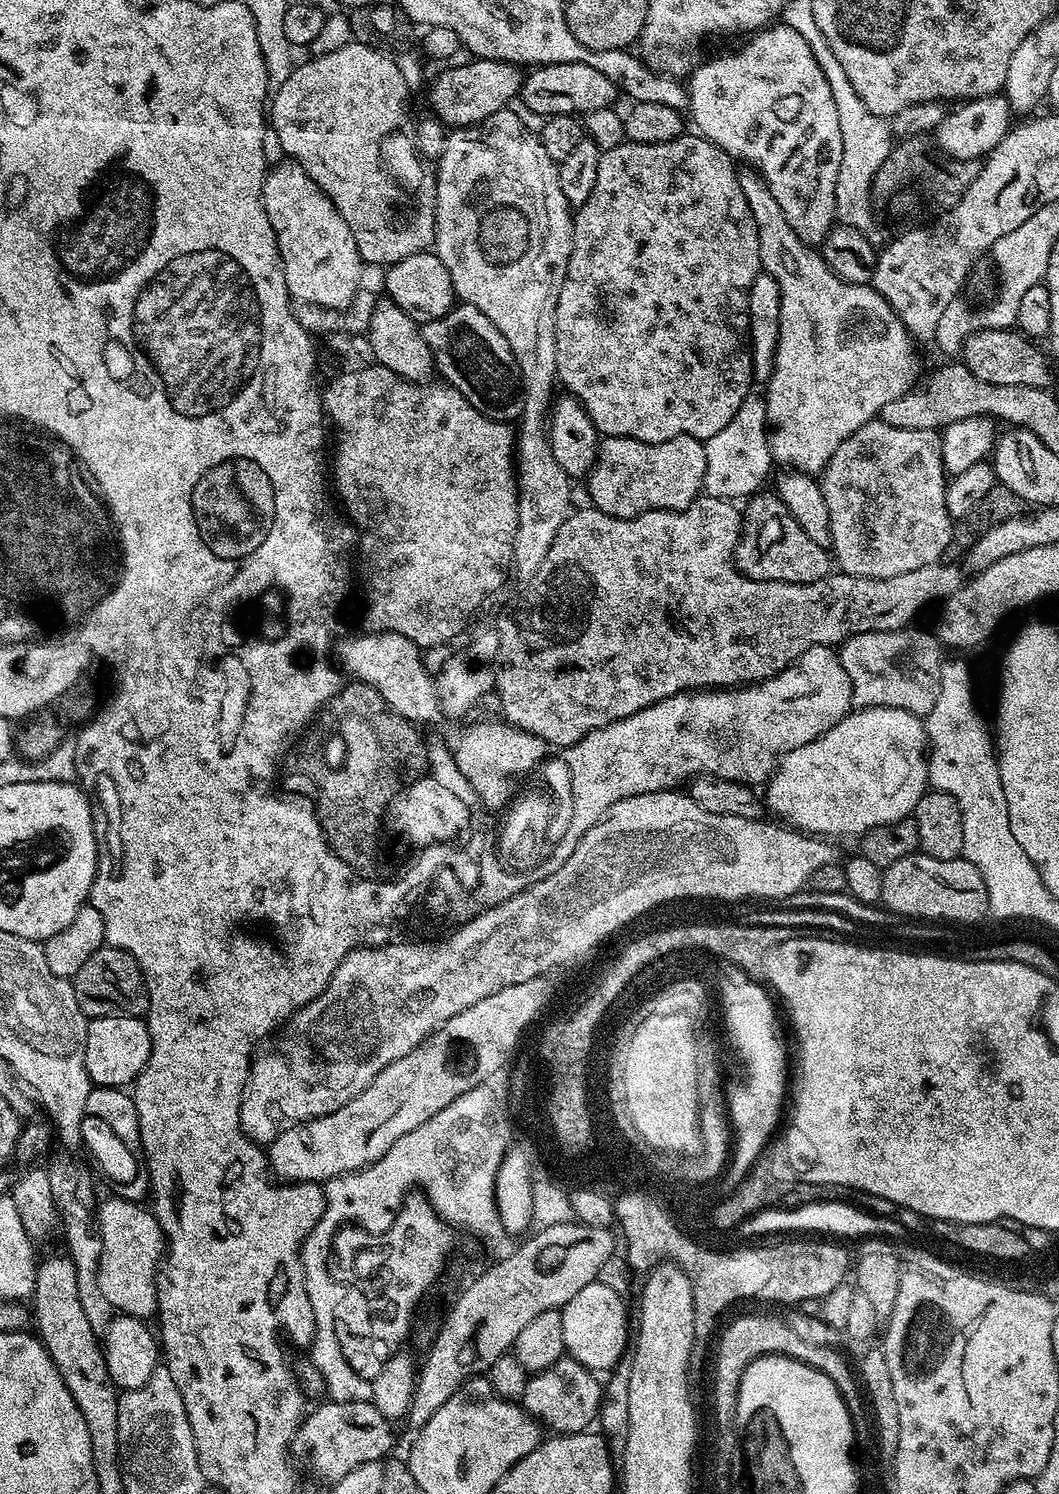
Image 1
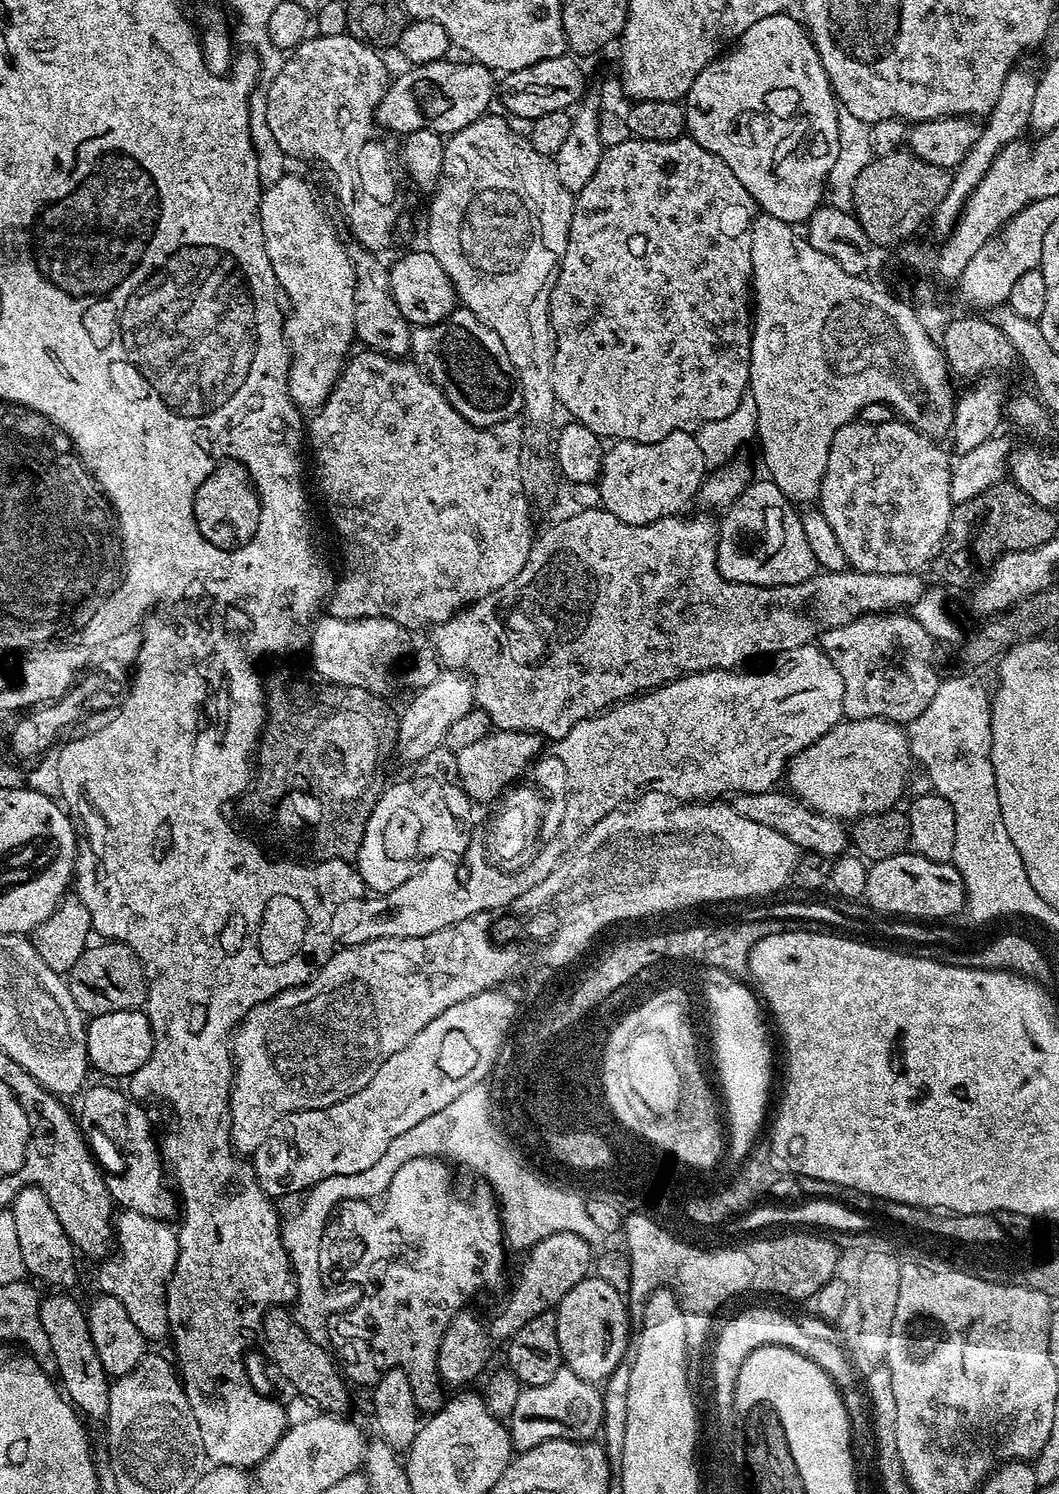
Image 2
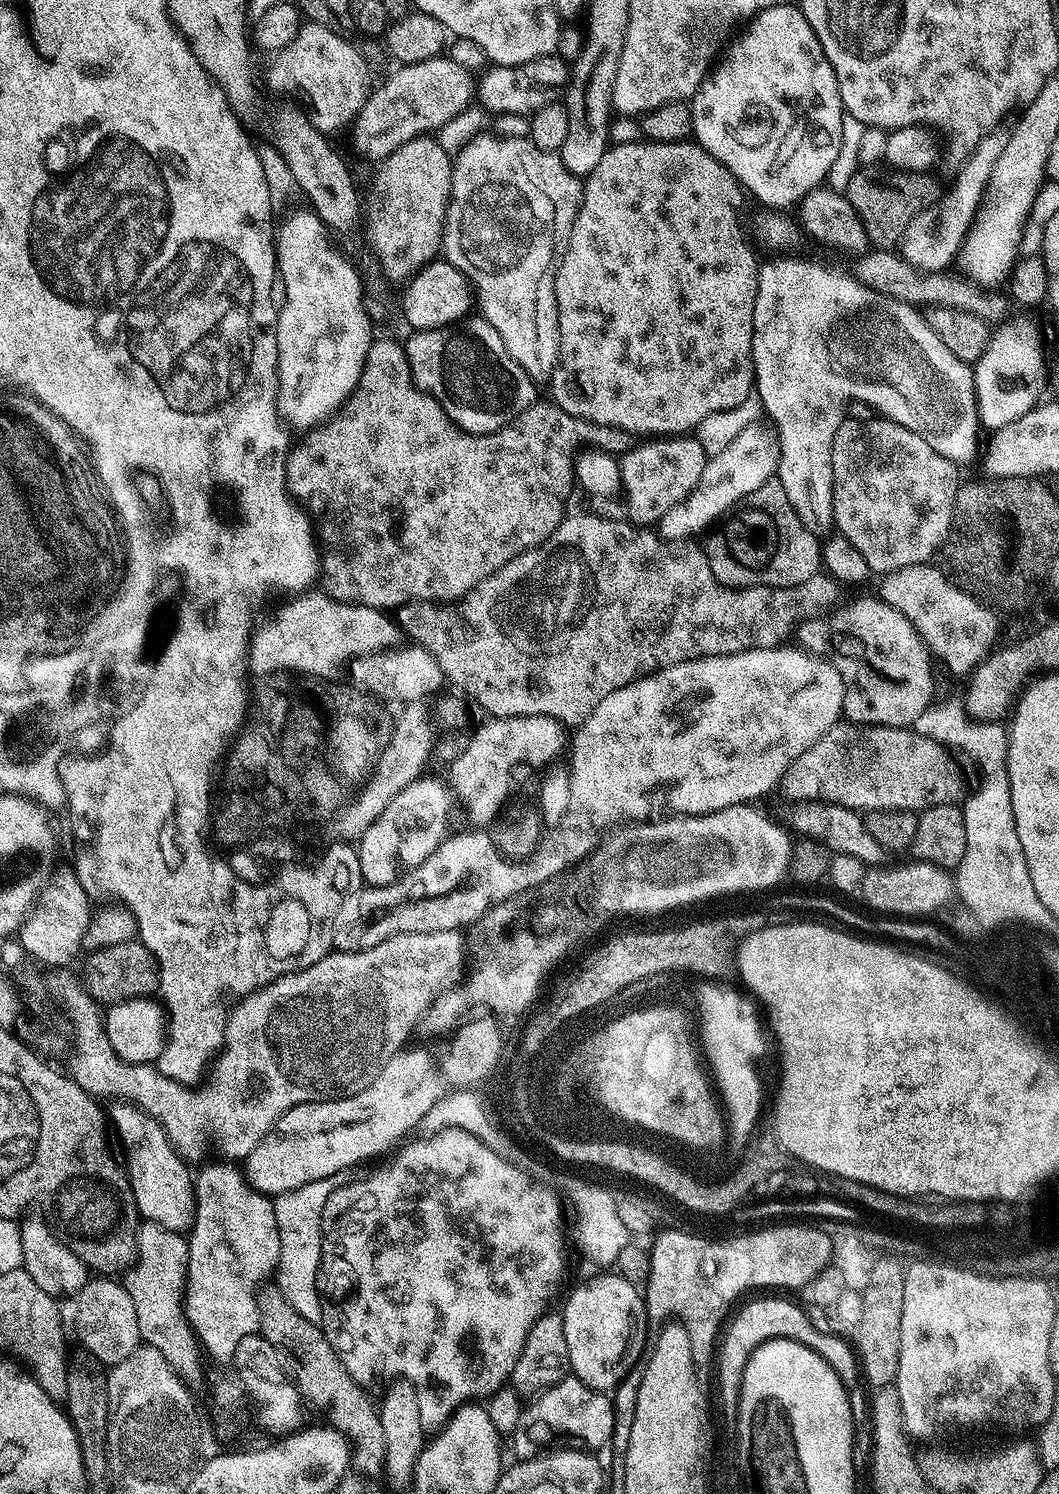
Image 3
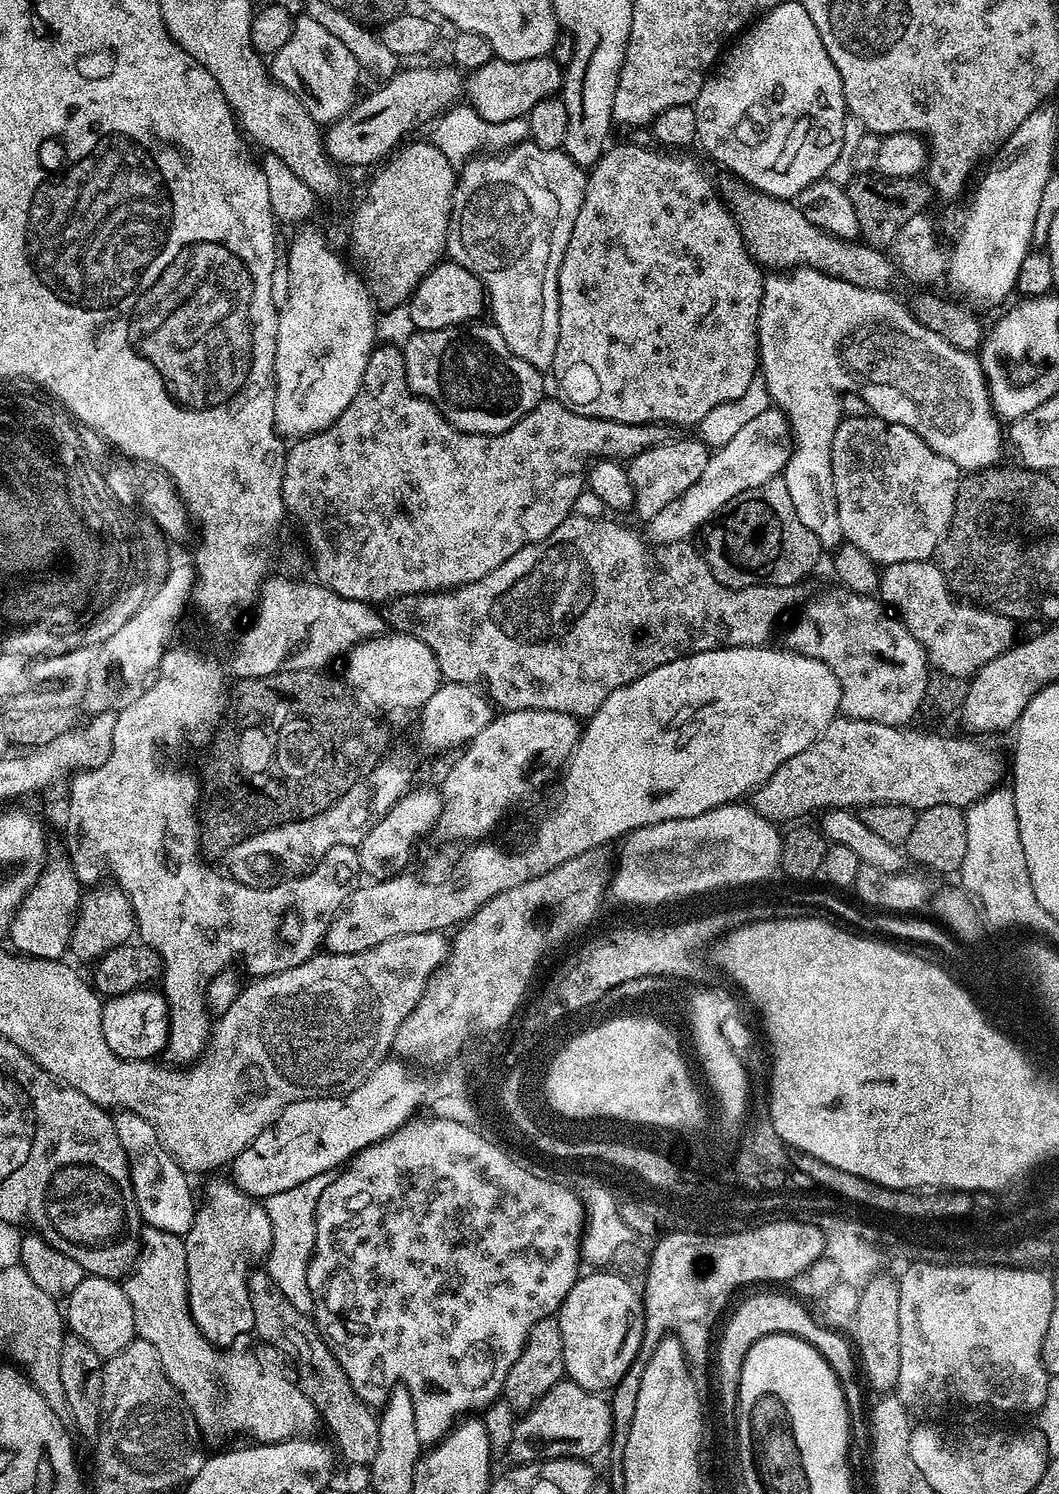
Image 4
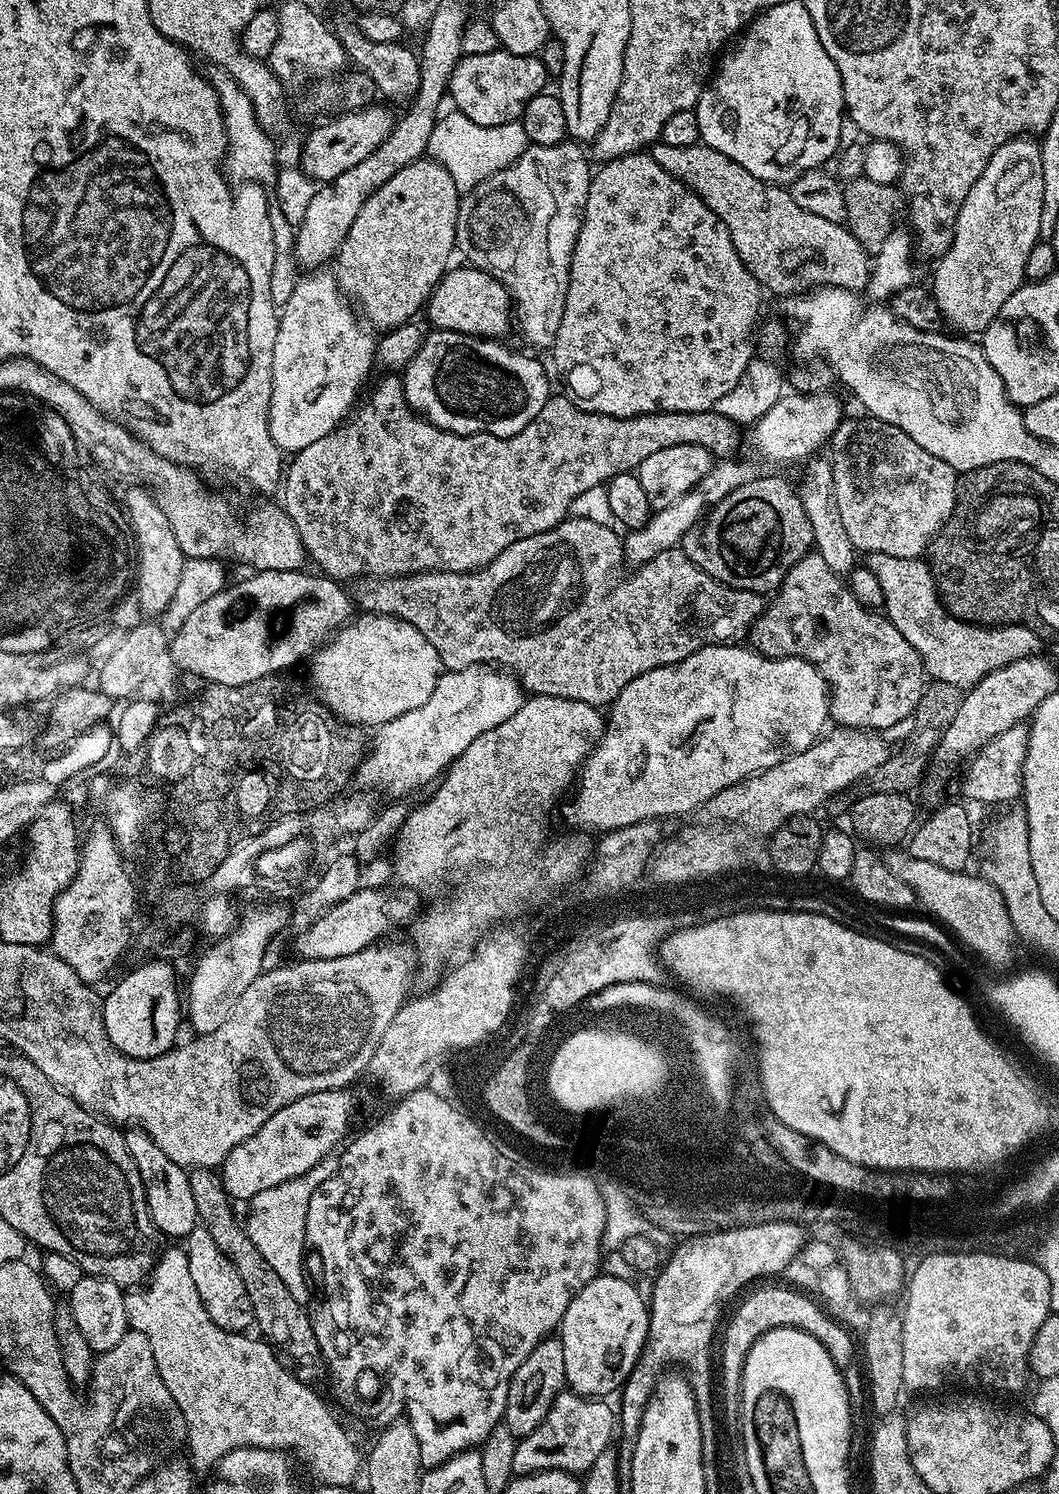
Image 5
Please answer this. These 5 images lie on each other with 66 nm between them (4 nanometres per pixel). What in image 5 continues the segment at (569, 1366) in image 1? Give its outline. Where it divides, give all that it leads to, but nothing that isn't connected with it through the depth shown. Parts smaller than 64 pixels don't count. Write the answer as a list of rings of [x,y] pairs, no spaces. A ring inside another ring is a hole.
[[[565,1390],[559,1392],[542,1422],[530,1434],[519,1437],[514,1450],[514,1473],[529,1476],[535,1472],[558,1470],[583,1474],[594,1466],[598,1454],[602,1454],[613,1443],[614,1429],[618,1420],[614,1408],[604,1398],[589,1398]]]

